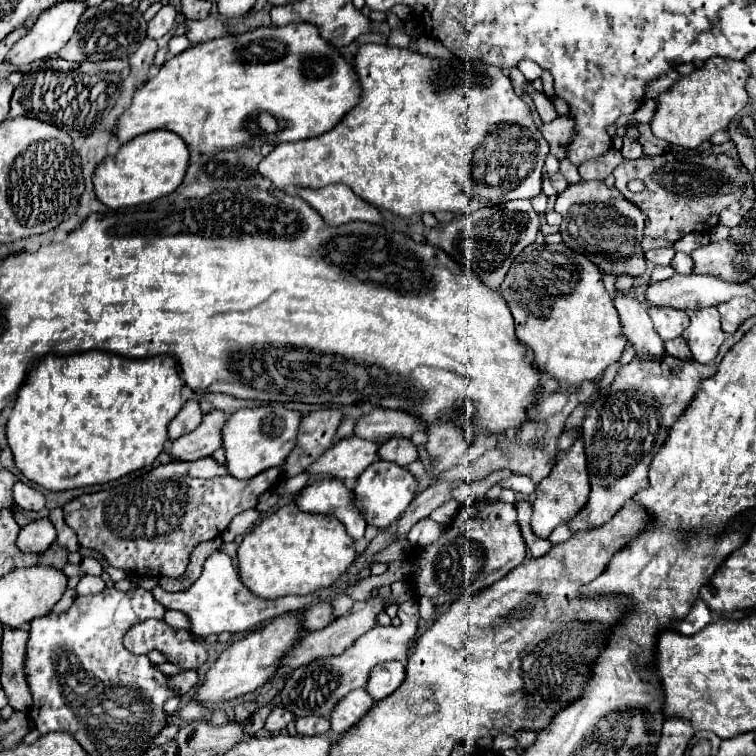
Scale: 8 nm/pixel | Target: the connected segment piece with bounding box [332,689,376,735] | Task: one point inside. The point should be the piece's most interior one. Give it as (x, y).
(355, 705)

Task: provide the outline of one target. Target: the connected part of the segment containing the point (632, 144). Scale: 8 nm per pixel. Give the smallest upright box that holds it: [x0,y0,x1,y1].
[620,139,644,161]

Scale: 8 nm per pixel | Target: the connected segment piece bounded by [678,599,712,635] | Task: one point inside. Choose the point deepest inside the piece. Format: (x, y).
(699, 616)

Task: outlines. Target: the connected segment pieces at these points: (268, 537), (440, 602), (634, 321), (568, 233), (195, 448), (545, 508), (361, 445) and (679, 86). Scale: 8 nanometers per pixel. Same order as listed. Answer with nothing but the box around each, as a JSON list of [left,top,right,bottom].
[[238,503,354,599],[410,501,526,607],[614,293,666,361],[556,181,648,279],[172,409,228,461],[532,435,590,537],[310,435,378,479],[650,57,750,149]]

